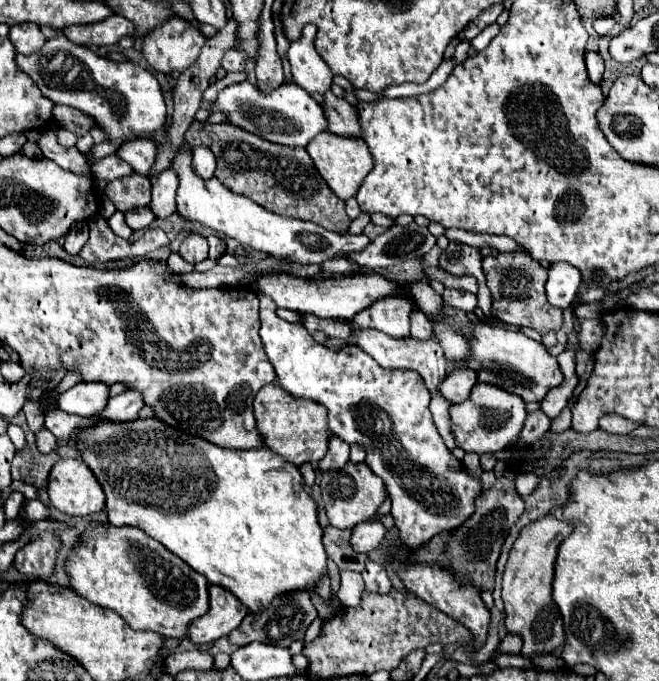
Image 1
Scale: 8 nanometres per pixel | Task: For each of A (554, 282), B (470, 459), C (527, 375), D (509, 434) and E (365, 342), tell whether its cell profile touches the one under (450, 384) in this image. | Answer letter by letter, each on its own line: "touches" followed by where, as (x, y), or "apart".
A: apart
B: apart
C: touches (471, 370)
D: touches (468, 396)
E: touches (442, 380)

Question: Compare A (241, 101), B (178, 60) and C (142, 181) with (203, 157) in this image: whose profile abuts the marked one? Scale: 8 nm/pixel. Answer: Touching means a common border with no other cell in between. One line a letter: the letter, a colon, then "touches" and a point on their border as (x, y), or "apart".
A: apart
B: apart
C: apart

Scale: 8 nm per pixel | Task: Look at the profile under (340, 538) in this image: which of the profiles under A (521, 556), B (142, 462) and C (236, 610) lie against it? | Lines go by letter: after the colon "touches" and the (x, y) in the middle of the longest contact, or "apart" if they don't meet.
A: apart
B: touches (323, 545)
C: apart

